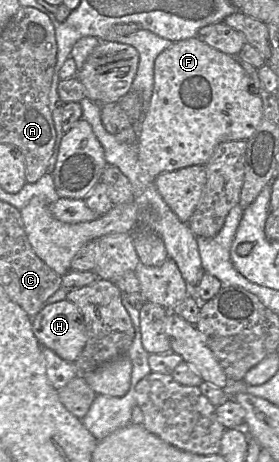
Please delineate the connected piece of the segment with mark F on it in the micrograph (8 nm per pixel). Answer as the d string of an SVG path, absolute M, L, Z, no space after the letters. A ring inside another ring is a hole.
M198 37L173 42L154 63L153 93L140 122L139 162L152 178L192 165L205 166L220 143L251 138L262 116L261 95L236 57L211 47Z

